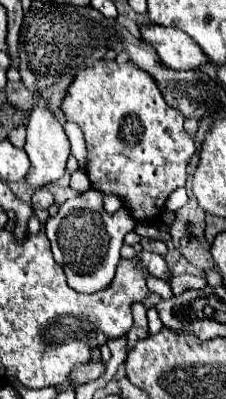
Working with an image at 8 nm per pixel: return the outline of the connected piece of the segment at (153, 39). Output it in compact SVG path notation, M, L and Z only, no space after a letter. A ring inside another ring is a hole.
M138 24L140 36L146 44L154 46L160 60L172 70L194 70L206 62L206 54L176 28L164 28L158 24Z

